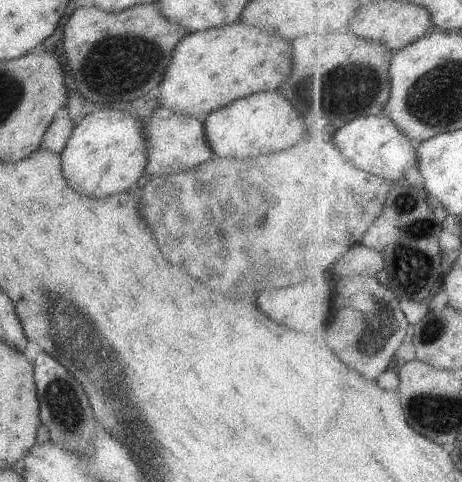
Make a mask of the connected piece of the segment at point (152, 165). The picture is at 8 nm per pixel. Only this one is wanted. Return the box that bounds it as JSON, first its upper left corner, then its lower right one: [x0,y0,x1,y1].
[144,114,216,177]

